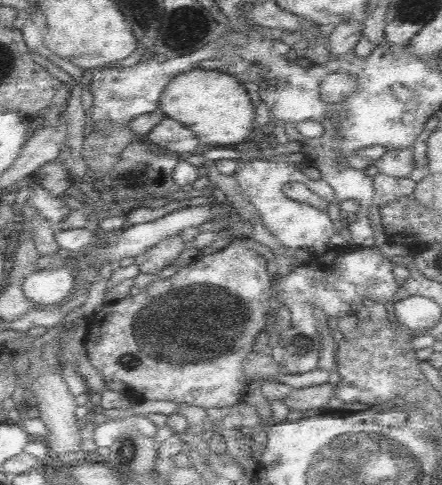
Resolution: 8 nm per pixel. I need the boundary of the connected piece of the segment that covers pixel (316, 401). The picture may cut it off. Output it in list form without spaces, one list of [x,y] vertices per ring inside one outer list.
[[[323,383],[304,388],[291,387],[291,392],[283,398],[293,410],[319,410],[328,406],[327,402],[334,396],[335,389],[331,383]]]

